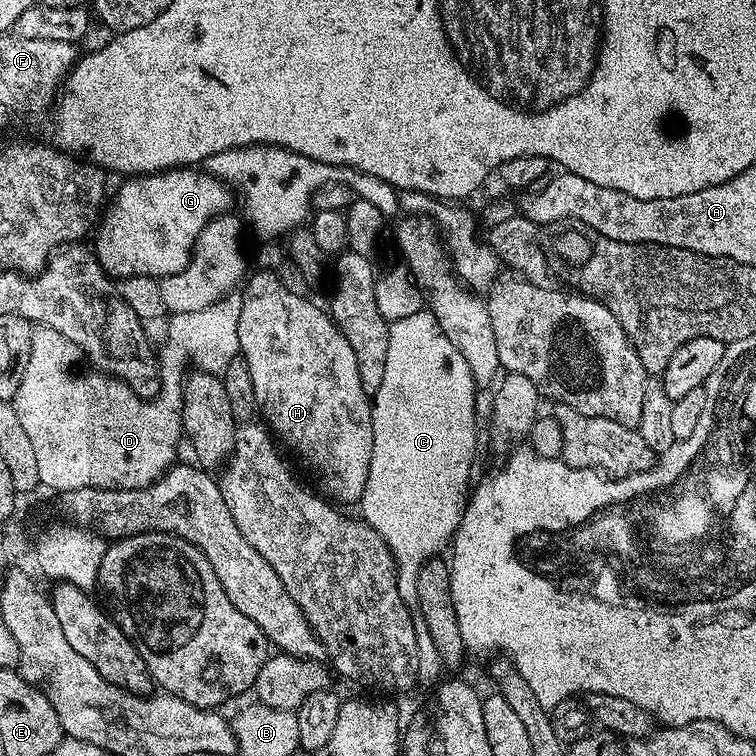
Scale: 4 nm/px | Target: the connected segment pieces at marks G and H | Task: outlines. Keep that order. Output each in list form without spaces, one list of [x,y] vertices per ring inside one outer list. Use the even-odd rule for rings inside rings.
[[[192,168],[169,169],[151,176],[127,179],[112,202],[105,207],[94,237],[94,251],[104,271],[119,280],[132,275],[146,275],[163,280],[187,268],[194,245],[203,228],[215,217],[224,214],[231,206],[230,193],[221,182]]]
[[[260,270],[257,273],[242,294],[244,305],[238,322],[238,342],[240,355],[246,366],[250,366],[250,378],[254,378],[259,415],[265,416],[267,427],[277,437],[280,435],[316,471],[329,497],[355,505],[366,490],[374,446],[372,400],[370,393],[362,390],[358,358],[325,309],[323,312],[318,305],[311,304],[308,296],[290,294],[275,271]]]

